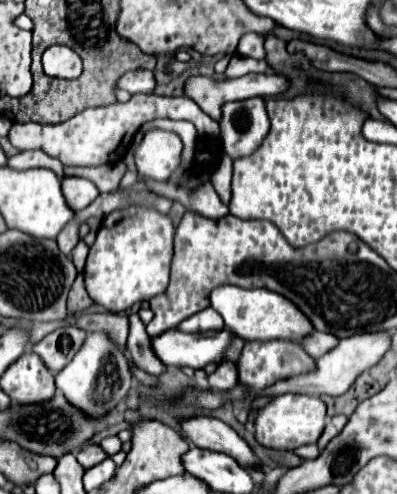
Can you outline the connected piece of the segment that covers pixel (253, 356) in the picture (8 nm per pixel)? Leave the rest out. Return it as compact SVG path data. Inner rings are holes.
M268 340L268 342L246 342L242 356L238 360L238 374L240 384L248 386L250 390L258 392L266 386L272 386L280 378L290 378L296 374L310 372L314 368L314 358L310 358L300 344L290 340Z

